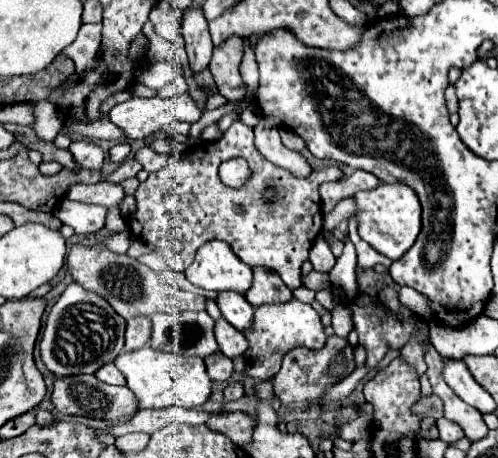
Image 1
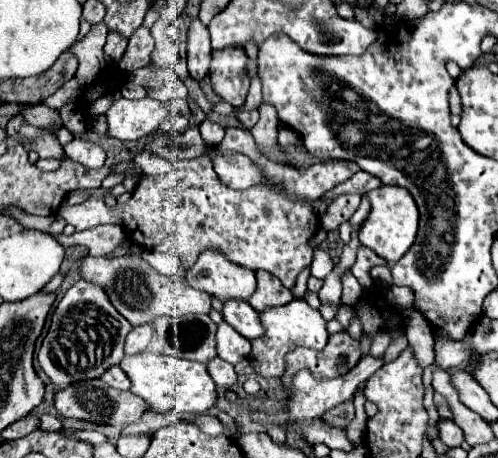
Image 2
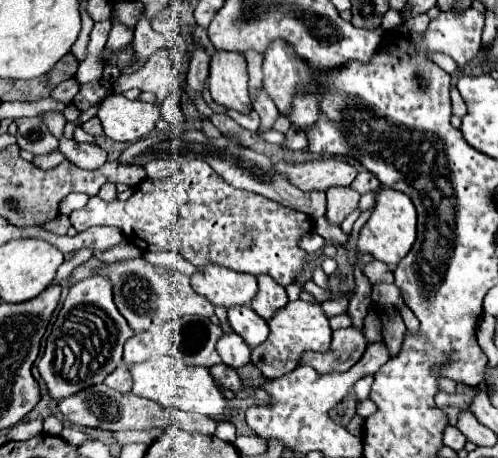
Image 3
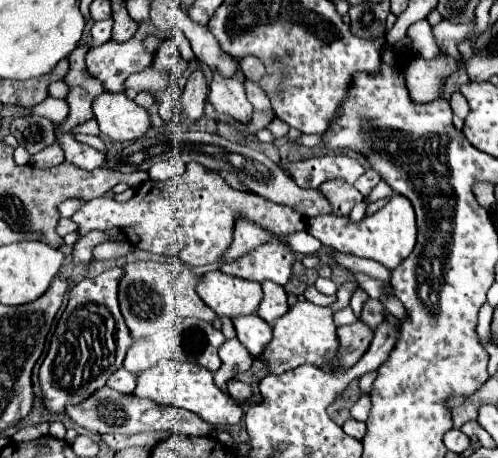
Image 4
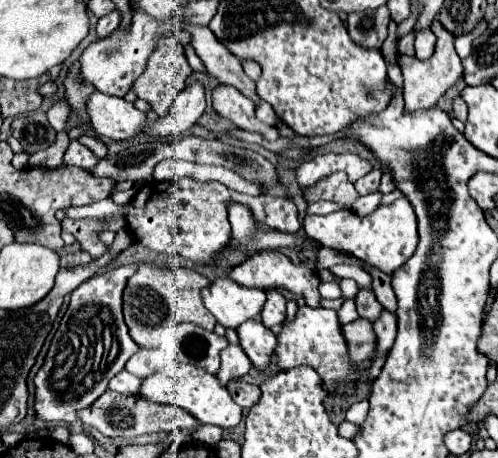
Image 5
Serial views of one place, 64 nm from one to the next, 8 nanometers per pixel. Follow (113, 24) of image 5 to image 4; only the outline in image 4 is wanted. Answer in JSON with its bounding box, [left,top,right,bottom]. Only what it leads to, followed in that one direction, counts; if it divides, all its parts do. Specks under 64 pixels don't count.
[92,18,114,46]

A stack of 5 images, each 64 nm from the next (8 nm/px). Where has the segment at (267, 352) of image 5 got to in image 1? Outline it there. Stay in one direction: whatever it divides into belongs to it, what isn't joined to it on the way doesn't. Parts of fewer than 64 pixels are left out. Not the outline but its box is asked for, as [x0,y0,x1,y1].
[216,292,254,332]

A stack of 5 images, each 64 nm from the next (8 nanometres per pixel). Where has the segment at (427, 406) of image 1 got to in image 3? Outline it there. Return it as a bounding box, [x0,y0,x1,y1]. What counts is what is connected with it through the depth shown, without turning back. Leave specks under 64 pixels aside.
[436,388,482,426]

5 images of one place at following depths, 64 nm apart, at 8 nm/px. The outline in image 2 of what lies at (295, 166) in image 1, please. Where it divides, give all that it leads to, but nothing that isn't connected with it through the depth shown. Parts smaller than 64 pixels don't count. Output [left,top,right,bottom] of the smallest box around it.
[252,102,286,162]

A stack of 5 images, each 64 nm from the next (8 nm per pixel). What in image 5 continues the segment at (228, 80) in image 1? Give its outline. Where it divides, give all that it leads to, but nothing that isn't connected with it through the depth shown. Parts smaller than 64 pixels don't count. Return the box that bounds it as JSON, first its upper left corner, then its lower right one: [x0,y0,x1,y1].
[214,84,276,140]

